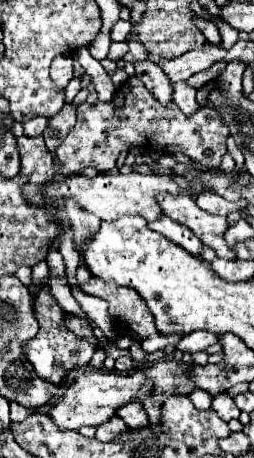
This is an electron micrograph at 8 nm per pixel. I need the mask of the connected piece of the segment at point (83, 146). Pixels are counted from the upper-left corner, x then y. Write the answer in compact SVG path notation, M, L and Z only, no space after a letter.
M128 77L124 85L120 85L112 97L112 101L100 101L96 91L90 91L88 99L78 105L78 121L66 135L60 147L56 147L54 155L62 165L62 173L76 175L84 167L96 167L98 171L108 171L116 167L116 159L120 157L122 151L130 151L132 147L140 147L142 151L154 151L160 155L174 155L174 153L184 153L188 155L194 163L200 165L200 169L218 169L222 163L222 157L226 153L226 139L228 139L228 127L222 125L218 113L210 107L200 107L194 115L186 117L178 105L162 105L154 101L152 93L138 81L138 77Z

